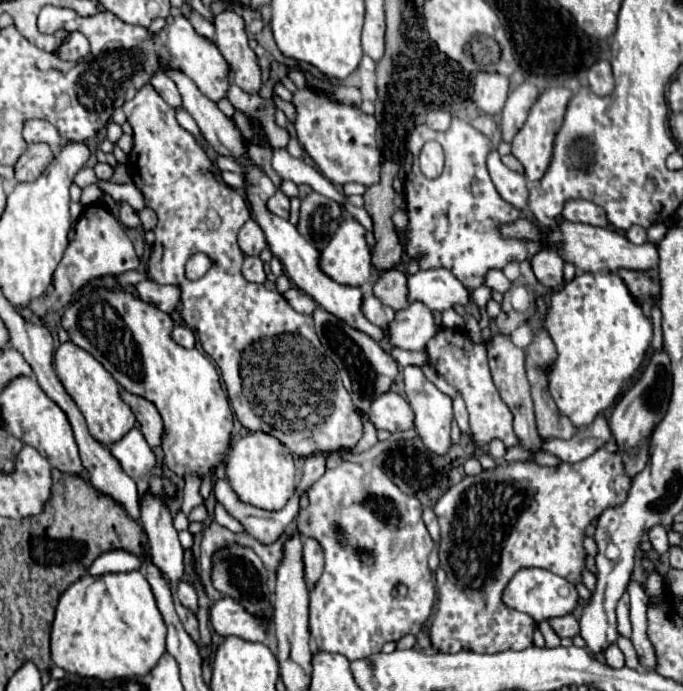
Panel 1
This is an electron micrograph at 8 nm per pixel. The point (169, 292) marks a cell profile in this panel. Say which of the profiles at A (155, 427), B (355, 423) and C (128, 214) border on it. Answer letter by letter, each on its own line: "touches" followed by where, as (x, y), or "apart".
A: apart
B: touches (169, 283)
C: apart

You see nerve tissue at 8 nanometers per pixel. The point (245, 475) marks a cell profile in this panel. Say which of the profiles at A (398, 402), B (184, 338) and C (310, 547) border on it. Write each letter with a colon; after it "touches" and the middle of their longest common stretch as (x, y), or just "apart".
A: apart
B: apart
C: apart

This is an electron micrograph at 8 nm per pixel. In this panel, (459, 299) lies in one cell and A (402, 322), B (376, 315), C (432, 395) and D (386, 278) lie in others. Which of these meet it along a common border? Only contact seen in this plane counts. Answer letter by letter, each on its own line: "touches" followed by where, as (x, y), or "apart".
A: touches (424, 304)
B: apart
C: apart
D: touches (407, 289)

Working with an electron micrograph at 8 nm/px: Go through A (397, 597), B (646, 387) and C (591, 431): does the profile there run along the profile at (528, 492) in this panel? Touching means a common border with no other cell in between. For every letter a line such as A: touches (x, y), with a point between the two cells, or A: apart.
A: touches (435, 594)
B: touches (621, 457)
C: touches (589, 455)

